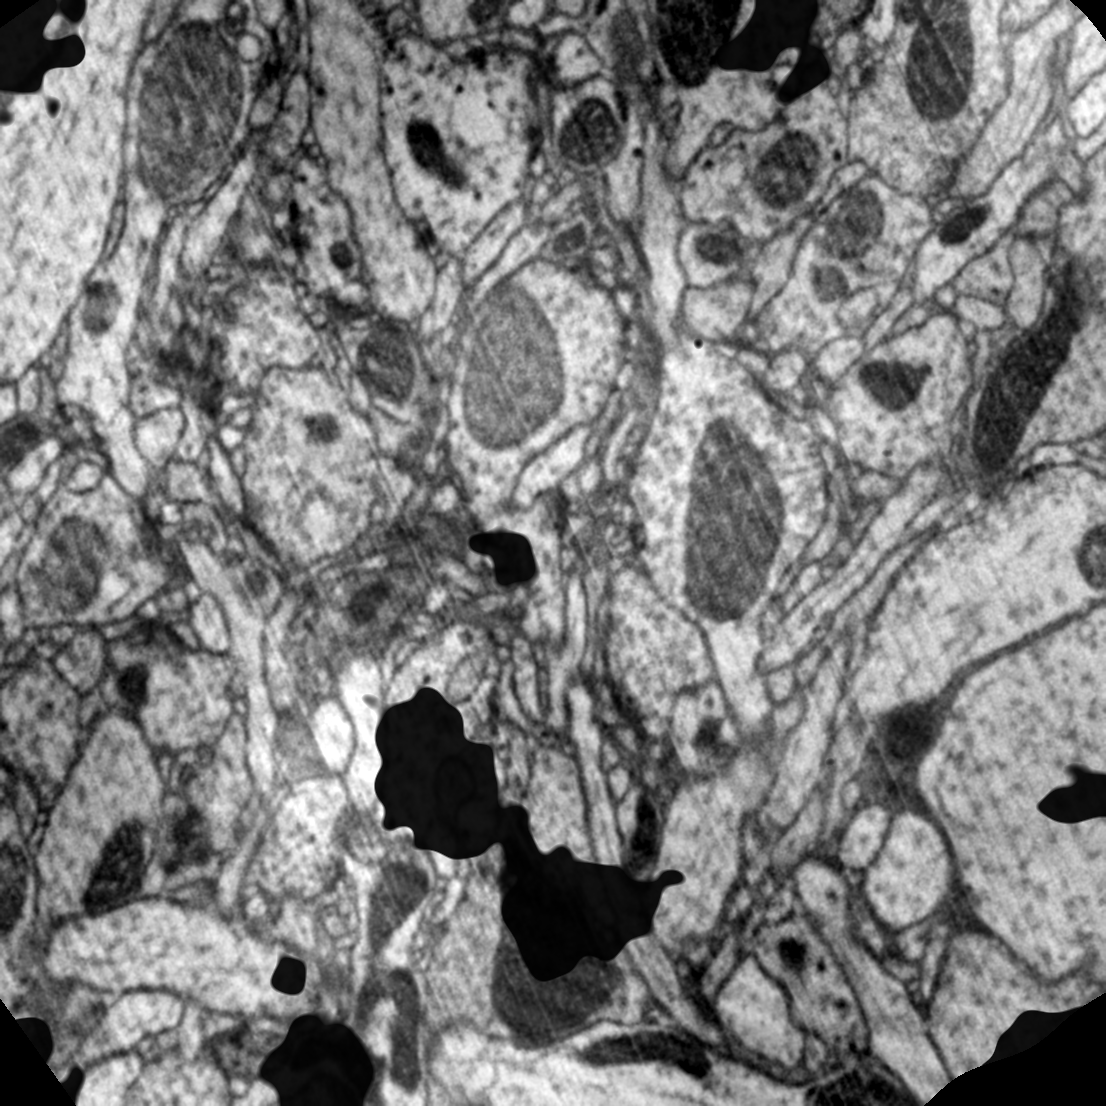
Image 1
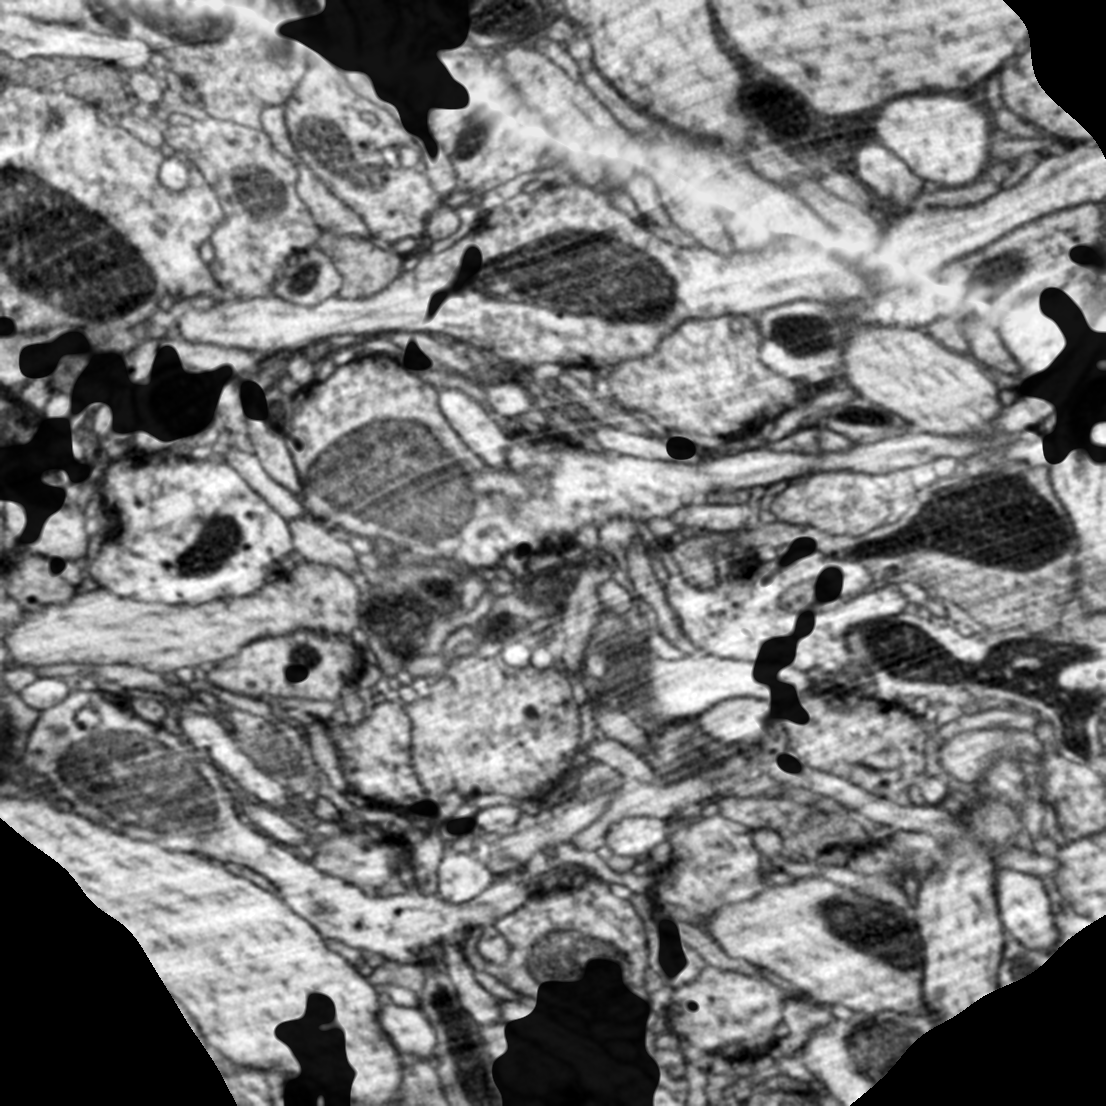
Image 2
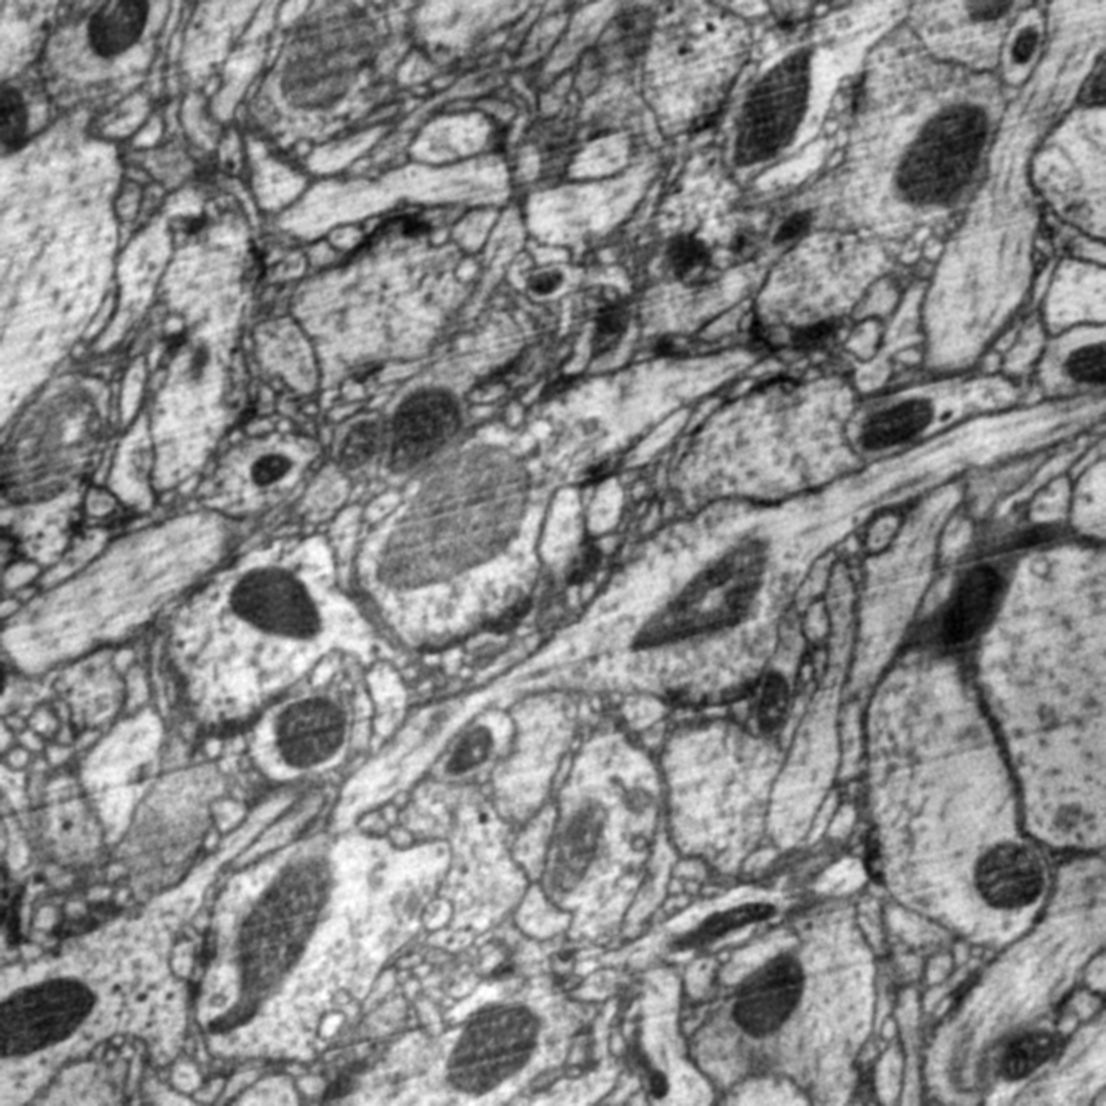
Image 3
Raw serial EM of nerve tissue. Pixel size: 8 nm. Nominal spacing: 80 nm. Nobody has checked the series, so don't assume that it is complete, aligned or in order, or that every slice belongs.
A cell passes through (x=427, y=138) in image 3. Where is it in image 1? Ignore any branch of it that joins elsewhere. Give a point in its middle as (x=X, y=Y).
(x=206, y=618)

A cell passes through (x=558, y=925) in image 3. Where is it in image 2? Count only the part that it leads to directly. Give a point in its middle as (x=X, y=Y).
(x=271, y=121)

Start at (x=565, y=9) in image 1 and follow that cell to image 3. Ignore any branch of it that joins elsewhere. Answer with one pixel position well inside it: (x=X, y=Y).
(x=226, y=813)

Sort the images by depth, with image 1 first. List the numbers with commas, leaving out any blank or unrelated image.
1, 2, 3

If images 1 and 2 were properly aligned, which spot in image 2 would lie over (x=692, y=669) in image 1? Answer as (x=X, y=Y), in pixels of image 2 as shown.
(x=727, y=339)

